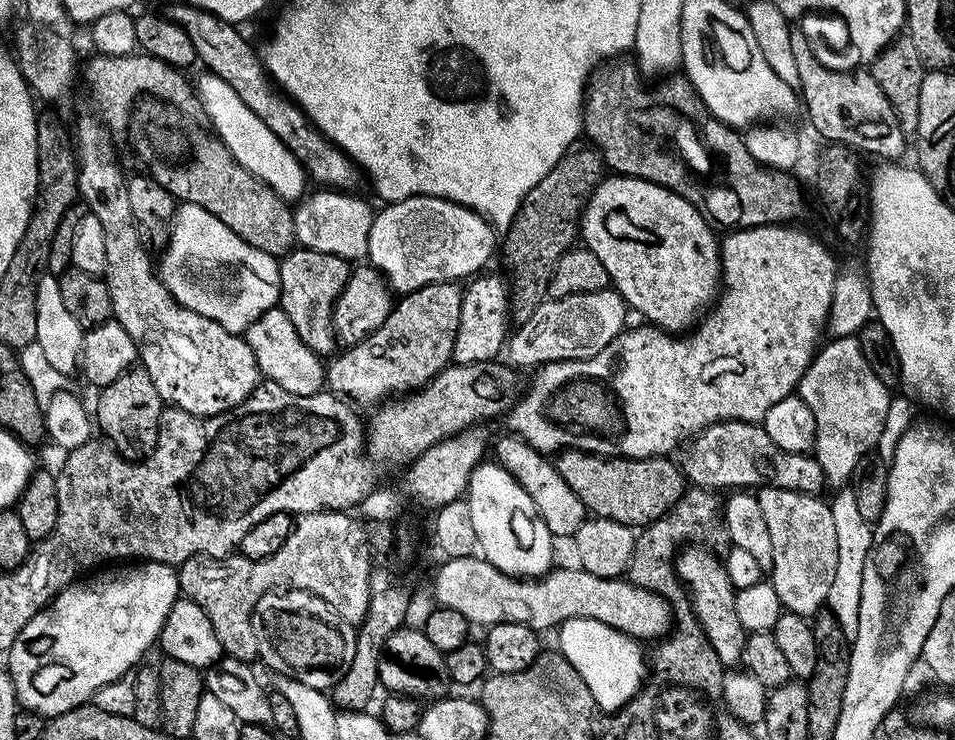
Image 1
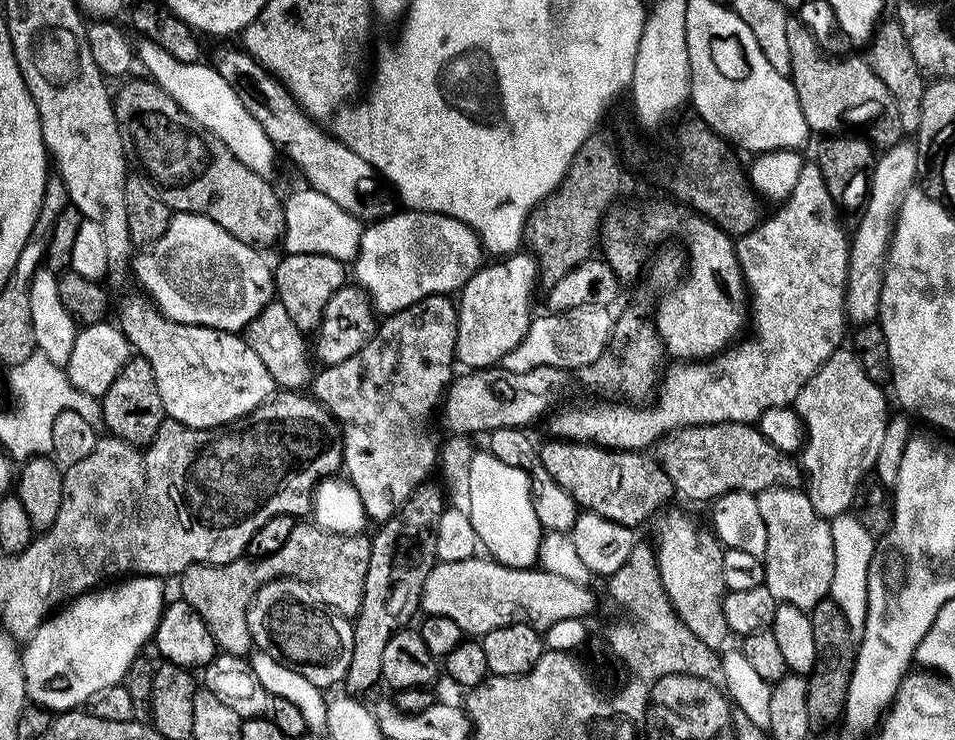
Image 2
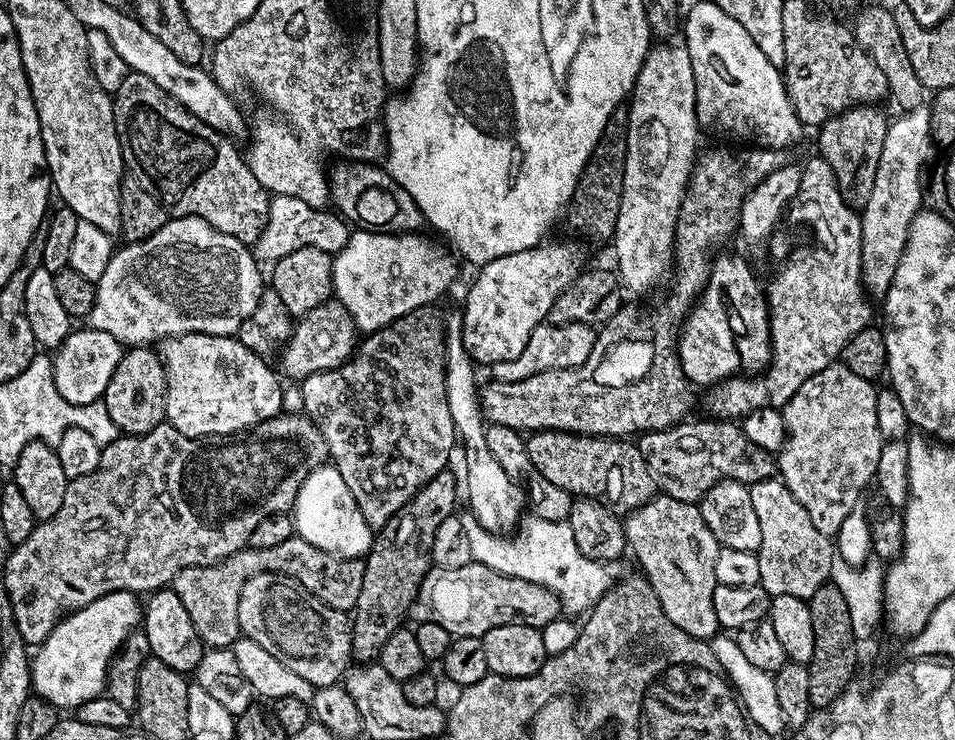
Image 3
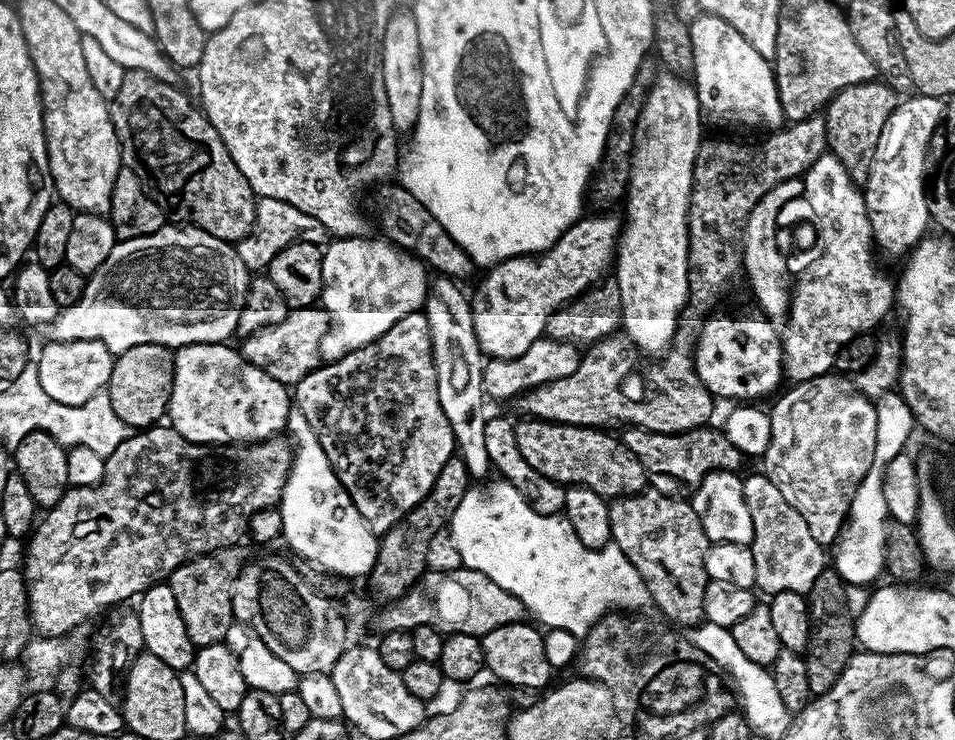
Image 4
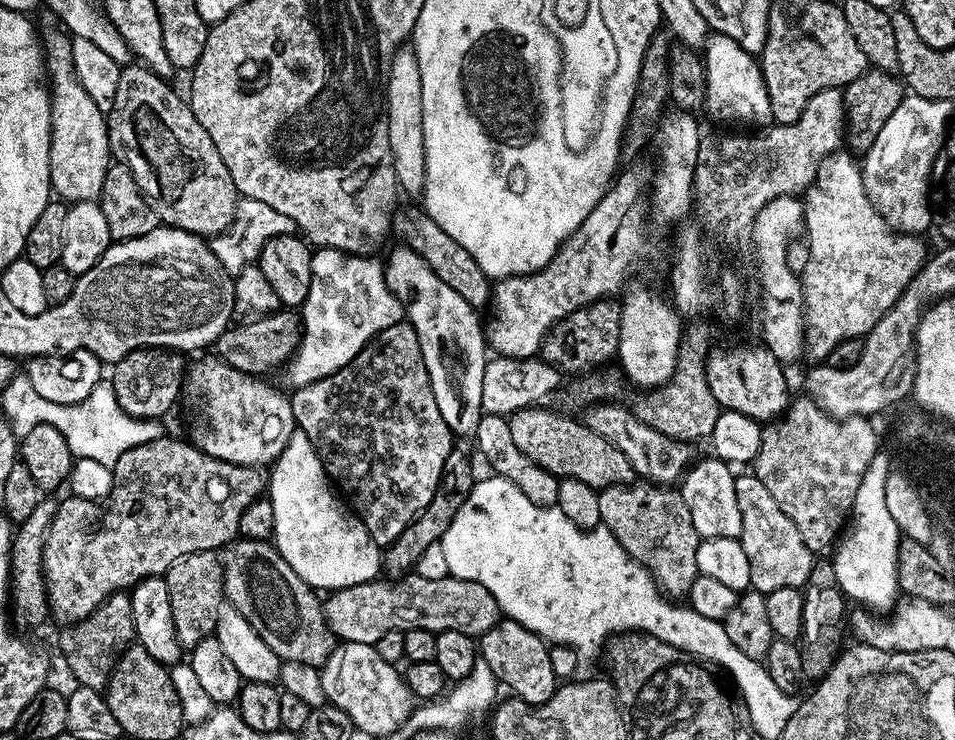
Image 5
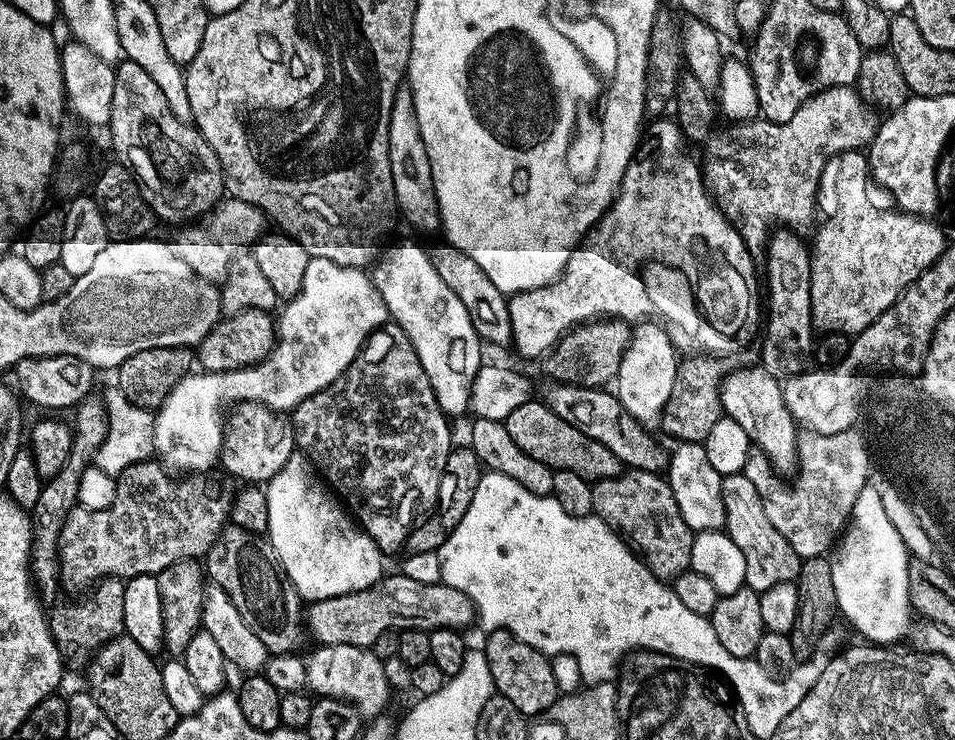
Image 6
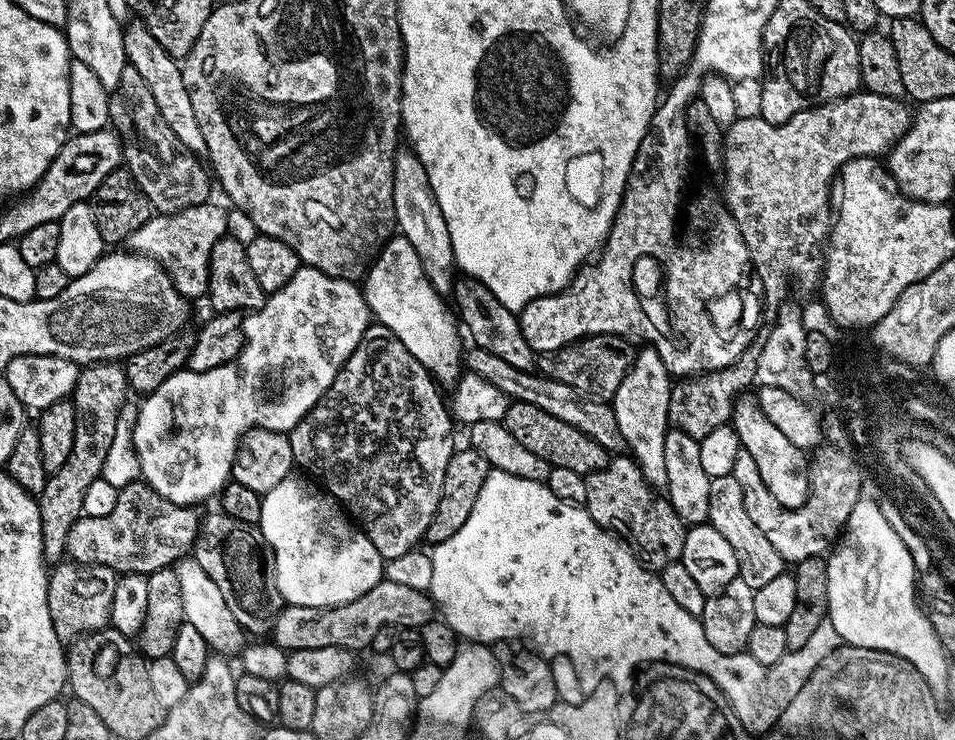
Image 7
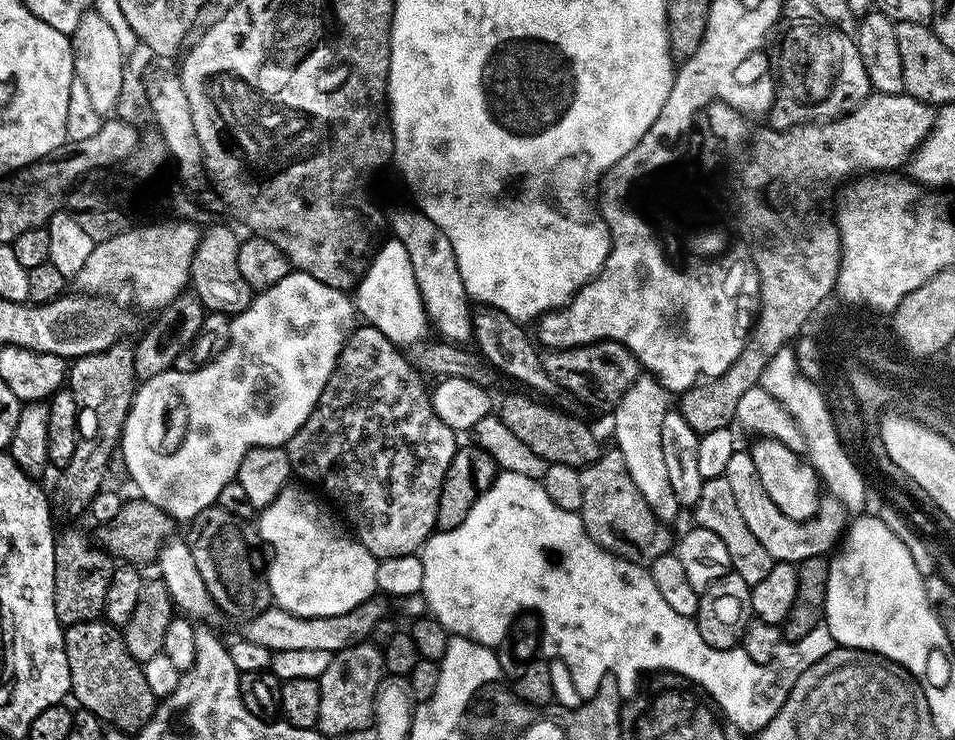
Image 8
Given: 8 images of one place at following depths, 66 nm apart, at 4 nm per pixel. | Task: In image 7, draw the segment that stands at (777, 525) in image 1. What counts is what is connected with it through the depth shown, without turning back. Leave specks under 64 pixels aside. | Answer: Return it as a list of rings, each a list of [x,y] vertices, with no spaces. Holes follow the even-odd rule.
[[[713,476],[710,479],[710,510],[707,523],[711,524],[718,533],[730,542],[735,557],[740,567],[739,575],[742,580],[752,587],[752,590],[765,588],[770,582],[776,582],[778,578],[789,575],[790,564],[770,546],[770,538],[750,522],[750,514],[746,514],[746,502],[742,498],[742,486],[731,476]]]

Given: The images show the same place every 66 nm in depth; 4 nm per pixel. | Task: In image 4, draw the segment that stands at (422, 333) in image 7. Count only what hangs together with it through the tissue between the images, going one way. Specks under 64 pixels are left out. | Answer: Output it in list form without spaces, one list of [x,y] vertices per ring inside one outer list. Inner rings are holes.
[[[451,278],[433,279],[422,311],[430,326],[434,370],[438,374],[438,402],[442,402],[442,414],[446,414],[446,422],[450,422],[458,455],[467,466],[469,477],[476,478],[490,472],[484,425],[486,357],[481,352],[478,338],[474,334],[474,318],[469,297],[460,293],[460,287],[461,285]]]

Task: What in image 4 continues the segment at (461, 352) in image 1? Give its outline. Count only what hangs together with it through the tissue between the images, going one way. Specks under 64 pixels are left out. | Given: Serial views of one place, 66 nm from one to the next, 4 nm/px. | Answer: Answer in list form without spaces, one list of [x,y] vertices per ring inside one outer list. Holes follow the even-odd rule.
[[[600,215],[604,216],[577,220],[560,235],[552,248],[537,256],[515,256],[485,271],[488,273],[476,288],[476,297],[473,295],[470,300],[474,334],[485,357],[513,360],[526,354],[526,350],[544,336],[550,314],[605,279],[607,272],[604,271],[607,268],[609,271],[616,254],[622,220],[619,215]]]

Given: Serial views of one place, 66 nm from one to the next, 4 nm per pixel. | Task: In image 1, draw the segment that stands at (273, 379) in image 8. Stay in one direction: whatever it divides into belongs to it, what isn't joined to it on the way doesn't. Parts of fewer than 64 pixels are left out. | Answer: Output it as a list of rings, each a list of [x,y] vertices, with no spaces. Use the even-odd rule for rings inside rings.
[[[411,196],[405,200],[385,203],[383,207],[372,219],[367,259],[372,267],[384,275],[393,293],[407,294],[427,284],[460,282],[463,276],[475,277],[483,269],[480,267],[491,258],[492,251],[495,248],[497,251],[497,233],[492,225],[477,212],[461,204],[433,196]]]

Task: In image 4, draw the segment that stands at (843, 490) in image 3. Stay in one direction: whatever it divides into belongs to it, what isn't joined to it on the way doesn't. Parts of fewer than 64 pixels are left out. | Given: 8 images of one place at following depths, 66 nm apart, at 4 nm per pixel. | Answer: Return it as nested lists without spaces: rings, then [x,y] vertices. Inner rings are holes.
[[[829,374],[802,380],[793,383],[789,392],[781,391],[775,397],[776,405],[768,412],[770,446],[762,457],[763,475],[774,482],[782,498],[786,498],[786,502],[790,502],[790,506],[806,518],[810,534],[825,546],[831,545],[839,536],[848,518],[854,490],[858,490],[862,478],[866,478],[866,470],[870,470],[874,462],[874,434],[878,430],[875,403],[851,387],[843,388],[835,378],[835,375]]]

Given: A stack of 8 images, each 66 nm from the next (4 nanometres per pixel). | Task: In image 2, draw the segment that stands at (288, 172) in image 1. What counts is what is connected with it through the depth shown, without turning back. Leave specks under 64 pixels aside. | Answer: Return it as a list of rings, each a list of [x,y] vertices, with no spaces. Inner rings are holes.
[[[141,39],[139,43],[139,67],[141,64],[148,71],[145,73],[152,81],[162,91],[167,92],[170,98],[174,98],[174,102],[178,102],[178,106],[186,110],[190,118],[194,118],[194,122],[198,122],[203,128],[210,130],[210,134],[217,136],[228,147],[230,154],[234,154],[234,158],[242,162],[242,166],[250,166],[250,170],[254,170],[262,177],[271,177],[278,149],[270,142],[270,138],[266,138],[266,130],[262,130],[262,126],[254,122],[250,110],[242,106],[242,98],[238,98],[230,82],[226,82],[226,78],[222,78],[222,74],[218,74],[218,70],[211,63],[178,62],[178,58],[166,54],[166,50],[162,50],[162,46],[154,42]]]

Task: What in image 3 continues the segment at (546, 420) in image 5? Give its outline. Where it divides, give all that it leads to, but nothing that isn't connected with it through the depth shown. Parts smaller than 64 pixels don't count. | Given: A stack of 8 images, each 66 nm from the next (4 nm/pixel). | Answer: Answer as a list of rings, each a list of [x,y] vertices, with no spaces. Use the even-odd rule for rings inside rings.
[[[546,430],[531,433],[524,441],[524,449],[534,470],[546,482],[554,482],[554,486],[566,490],[573,498],[597,500],[617,514],[633,512],[657,495],[658,481],[631,439]]]

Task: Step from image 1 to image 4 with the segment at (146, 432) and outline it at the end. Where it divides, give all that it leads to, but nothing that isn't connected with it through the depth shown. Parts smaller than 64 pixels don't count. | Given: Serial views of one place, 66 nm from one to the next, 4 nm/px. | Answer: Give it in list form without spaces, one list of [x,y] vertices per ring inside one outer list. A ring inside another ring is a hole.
[[[164,344],[130,346],[113,359],[106,389],[114,412],[132,430],[147,430],[165,419],[174,386],[174,352]]]

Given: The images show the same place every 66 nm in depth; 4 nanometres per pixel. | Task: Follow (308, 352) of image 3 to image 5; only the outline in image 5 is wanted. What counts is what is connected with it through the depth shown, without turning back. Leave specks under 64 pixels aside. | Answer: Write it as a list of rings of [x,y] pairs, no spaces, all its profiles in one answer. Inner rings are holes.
[[[277,310],[259,318],[249,319],[249,324],[233,323],[216,339],[214,352],[234,370],[249,374],[268,374],[271,368],[283,369],[300,347],[302,324],[292,310]]]

